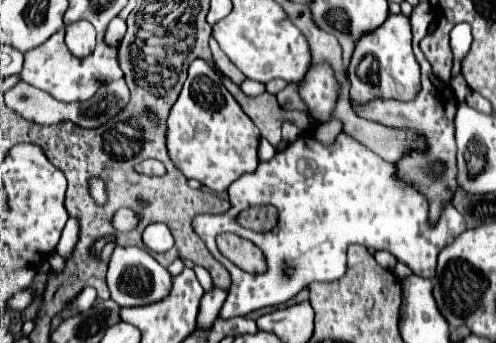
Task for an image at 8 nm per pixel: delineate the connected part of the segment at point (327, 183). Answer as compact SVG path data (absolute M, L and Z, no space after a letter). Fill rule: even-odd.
M305 130L295 142L287 144L285 150L277 152L267 162L259 162L255 172L239 176L229 186L229 210L221 214L199 214L193 218L197 236L205 242L207 250L227 268L233 280L219 316L247 316L249 312L265 306L285 304L311 282L343 278L347 270L345 250L349 244L363 244L375 252L387 250L399 262L407 264L413 274L421 278L435 276L437 254L461 232L465 232L465 218L459 214L453 202L447 202L437 224L431 224L429 200L417 190L415 184L397 176L397 164L385 162L359 140L355 140L355 144L361 146L361 154L345 154L345 132L337 134L337 142L321 144L313 136L313 130ZM321 146L333 146L333 150L325 148L329 158L337 152L345 154L345 200L343 188L339 190L337 182L337 162L323 160ZM257 204L273 204L279 210L279 222L271 232L259 234L245 230L235 222L235 216L241 210ZM369 206L373 206L373 220L365 216L369 214ZM221 232L233 232L251 240L263 252L267 270L263 274L251 274L221 256L215 246L215 238Z

